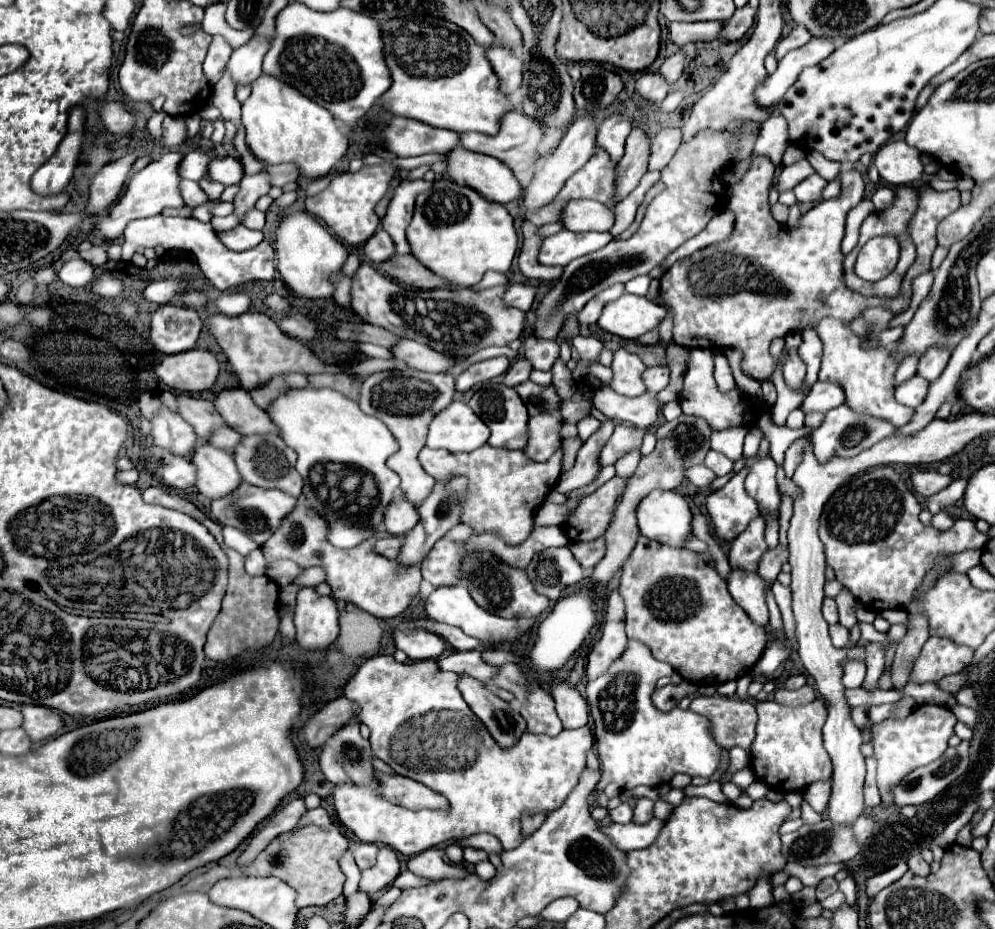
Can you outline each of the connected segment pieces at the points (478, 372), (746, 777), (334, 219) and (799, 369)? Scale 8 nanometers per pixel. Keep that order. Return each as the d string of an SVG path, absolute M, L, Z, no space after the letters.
M495 357L495 359L487 359L487 361L479 361L473 363L469 369L465 369L455 383L455 389L465 393L469 391L473 385L477 383L487 383L499 375L503 375L509 369L509 359L507 357Z
M745 767L745 769L737 771L737 773L733 773L733 775L729 777L729 781L733 781L735 785L739 785L741 789L745 789L747 785L751 785L751 783L755 781L755 775L753 775L753 771L751 771L749 767Z
M391 163L363 167L357 173L337 173L331 179L331 185L315 197L307 197L305 205L311 215L317 215L325 221L325 225L345 243L363 245L375 231L375 205L385 195L395 175L395 167Z
M797 348L789 349L787 351L787 357L785 357L785 381L789 387L801 387L803 385L803 379L806 375L806 366L800 359Z

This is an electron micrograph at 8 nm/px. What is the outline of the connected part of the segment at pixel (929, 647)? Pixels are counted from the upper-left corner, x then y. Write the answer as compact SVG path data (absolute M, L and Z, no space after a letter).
M929 637L919 657L911 665L911 683L937 683L941 677L963 671L973 659L969 647L957 647L953 641L943 637Z

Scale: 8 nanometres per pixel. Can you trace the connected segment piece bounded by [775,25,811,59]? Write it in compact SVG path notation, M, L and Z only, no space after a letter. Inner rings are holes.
M797 25L787 37L783 37L783 39L777 43L777 47L775 47L775 57L781 59L785 53L789 53L791 49L797 49L797 47L805 45L809 39L811 39L811 33L809 33L805 27Z

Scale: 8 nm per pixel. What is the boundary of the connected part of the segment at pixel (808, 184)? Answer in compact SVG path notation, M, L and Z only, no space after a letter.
M813 173L805 181L801 181L793 189L793 193L797 195L797 201L799 203L807 203L807 201L815 201L817 203L817 201L821 201L821 191L823 191L825 185L827 185L827 181L823 177L819 177L817 173Z

